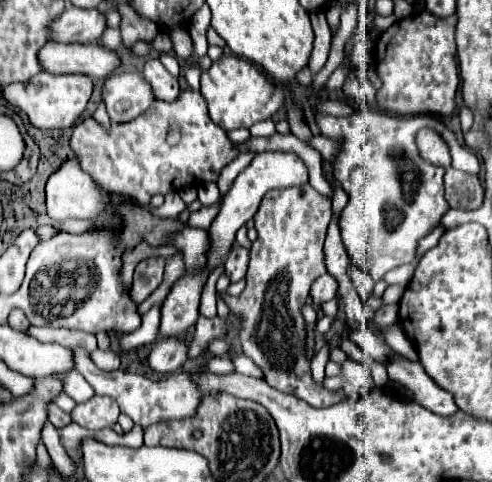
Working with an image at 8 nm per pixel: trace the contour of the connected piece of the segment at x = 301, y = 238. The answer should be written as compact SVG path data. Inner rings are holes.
M309 184L269 190L253 220L259 236L249 252L247 288L241 296L217 294L241 318L239 340L243 354L263 370L263 380L279 392L309 400L311 406L342 402L347 399L344 391L321 390L311 378L309 358L305 354L307 326L301 314L311 284L327 272L323 264L323 242L331 220L331 200Z

